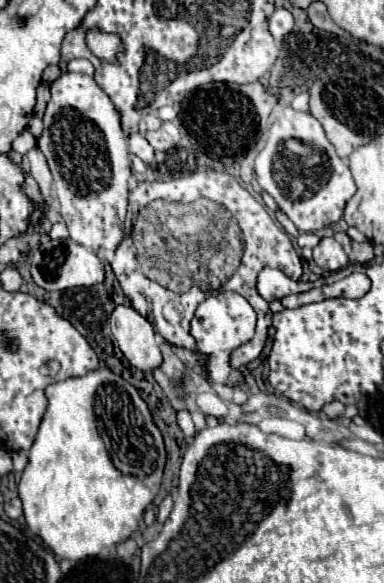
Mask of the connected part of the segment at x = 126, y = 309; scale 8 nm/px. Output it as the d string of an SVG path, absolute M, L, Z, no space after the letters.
M117 306L109 318L113 338L123 356L141 372L153 372L161 366L163 356L155 344L153 326L131 306Z

